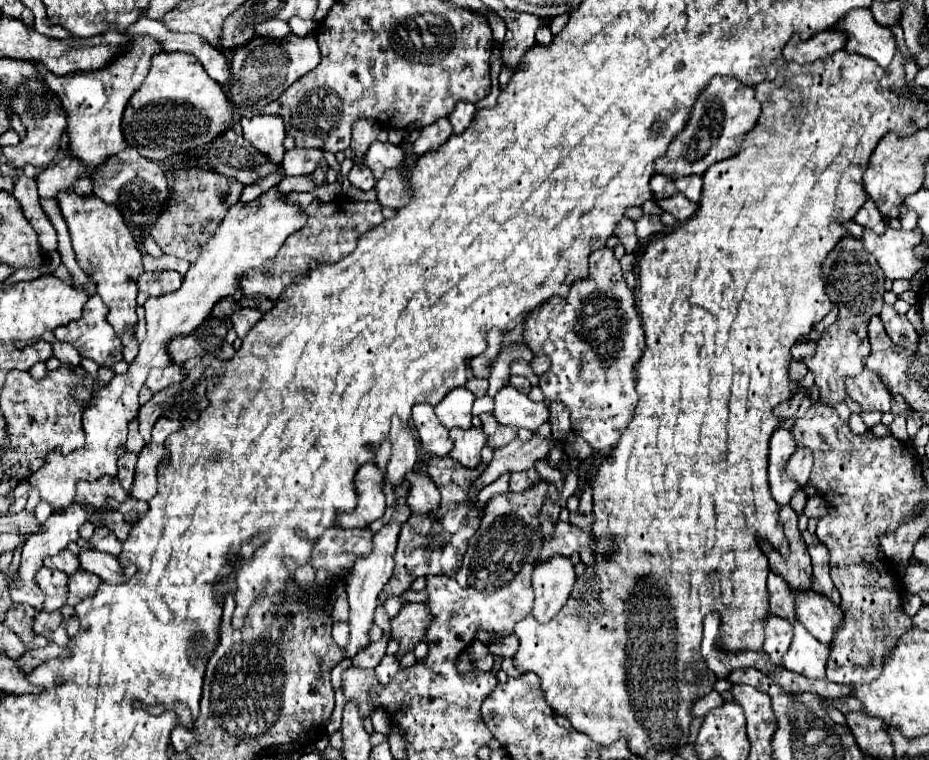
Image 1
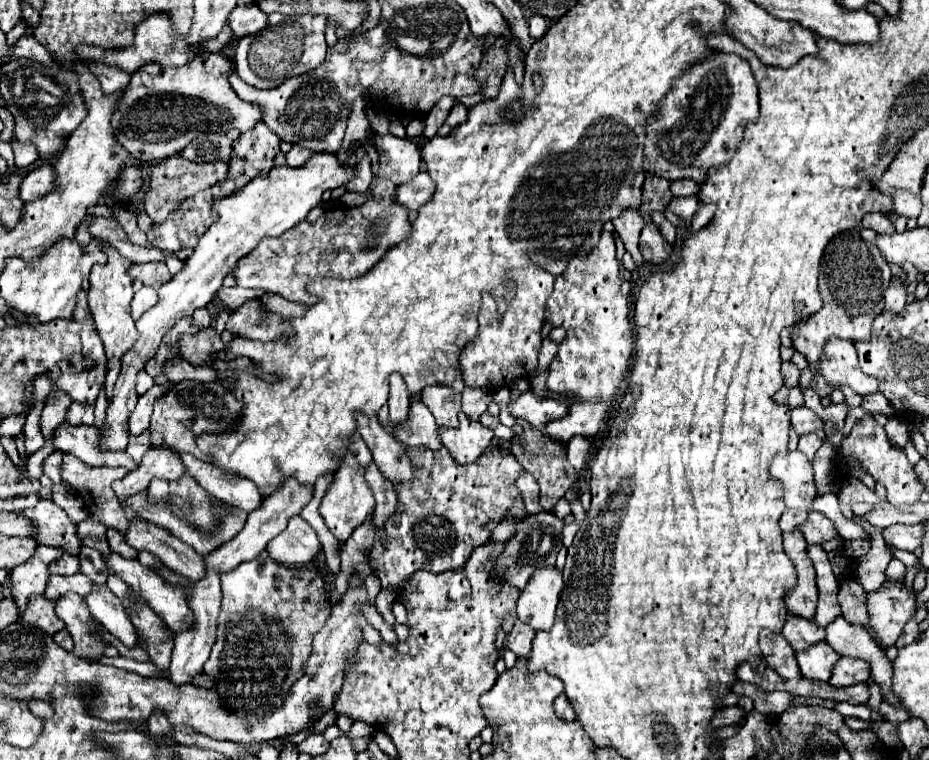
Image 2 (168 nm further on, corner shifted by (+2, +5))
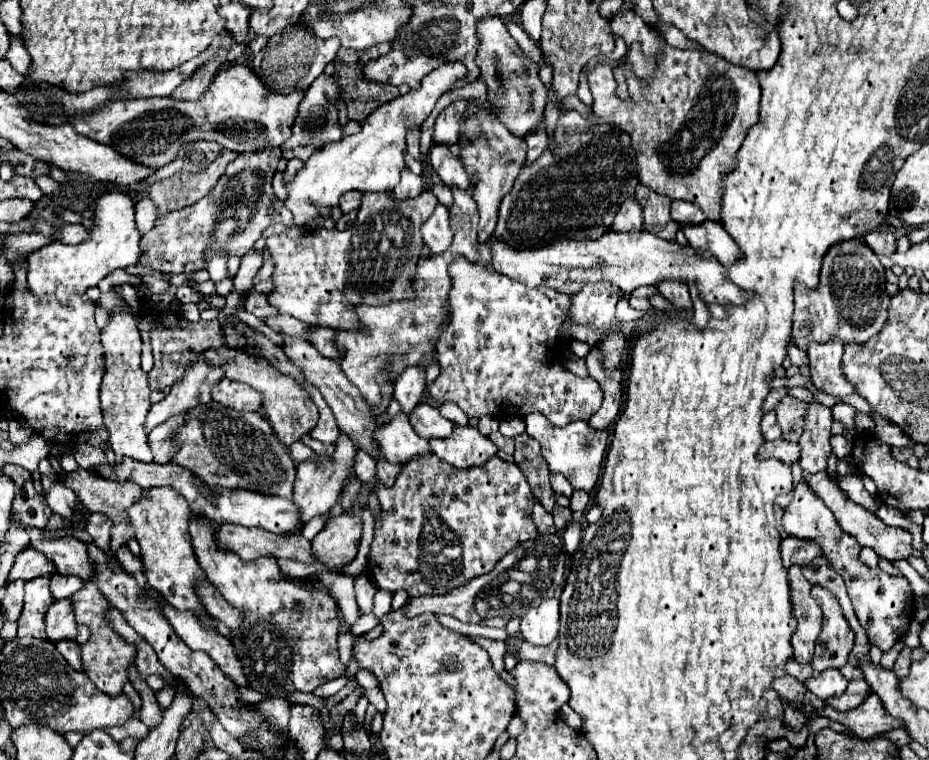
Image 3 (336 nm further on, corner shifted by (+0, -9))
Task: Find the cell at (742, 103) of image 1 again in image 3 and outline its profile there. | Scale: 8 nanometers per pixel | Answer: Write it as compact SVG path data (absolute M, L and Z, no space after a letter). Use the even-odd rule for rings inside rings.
M623 10L617 16L611 18L611 32L621 36L627 44L641 42L643 50L647 54L663 54L659 58L659 74L643 86L637 78L629 78L629 90L631 90L631 102L621 102L615 96L617 82L613 78L611 66L615 62L601 62L595 66L595 70L589 74L589 86L593 92L593 110L601 120L621 126L623 130L631 132L633 146L637 148L637 164L639 164L639 182L655 190L657 194L665 194L673 200L687 200L697 206L701 206L705 218L721 220L721 202L719 202L719 182L727 172L735 166L735 154L741 148L749 128L757 124L759 120L759 98L761 88L755 78L753 70L739 68L725 58L717 54L707 54L707 50L677 50L663 42L663 38L657 38L651 28L633 12Z

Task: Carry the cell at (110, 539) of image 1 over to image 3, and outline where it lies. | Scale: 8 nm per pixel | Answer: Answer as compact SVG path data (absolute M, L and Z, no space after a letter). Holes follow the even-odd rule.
M127 546L119 548L119 550L115 552L115 558L119 560L121 568L137 580L137 584L139 584L139 586L145 586L145 584L147 584L145 574L143 574L143 562L141 562L137 556L133 556L133 554L129 552L129 548L127 548Z

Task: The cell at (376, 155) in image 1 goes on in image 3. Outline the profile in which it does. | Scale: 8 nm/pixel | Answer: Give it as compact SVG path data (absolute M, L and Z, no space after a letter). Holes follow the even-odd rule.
M409 168L401 170L401 182L395 186L395 196L399 200L407 200L407 198L415 198L423 192L423 180L421 176L413 174Z

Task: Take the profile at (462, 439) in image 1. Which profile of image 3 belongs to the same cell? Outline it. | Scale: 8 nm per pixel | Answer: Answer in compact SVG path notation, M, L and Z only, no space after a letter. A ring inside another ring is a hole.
M455 426L451 438L435 440L431 438L431 450L455 468L473 468L487 462L487 458L497 454L497 446L483 436L477 428Z

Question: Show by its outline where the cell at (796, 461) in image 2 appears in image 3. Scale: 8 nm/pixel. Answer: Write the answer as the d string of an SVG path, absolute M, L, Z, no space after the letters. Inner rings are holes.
M799 482L793 492L791 504L785 508L783 514L783 528L787 534L795 538L815 540L823 548L823 556L833 564L833 568L843 576L847 584L849 598L853 602L853 610L859 616L861 626L865 628L869 640L873 646L881 648L881 652L891 650L891 646L909 630L909 622L913 618L913 592L903 576L889 576L883 570L867 568L859 560L861 546L855 538L845 534L839 524L835 522L835 516L825 506L823 500L815 496L815 492L807 486L807 482Z

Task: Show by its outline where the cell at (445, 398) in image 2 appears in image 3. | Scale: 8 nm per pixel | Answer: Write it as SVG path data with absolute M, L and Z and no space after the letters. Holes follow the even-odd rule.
M427 402L415 406L415 410L409 414L409 420L415 426L415 432L423 438L449 438L455 426L453 420L441 416L439 410Z

